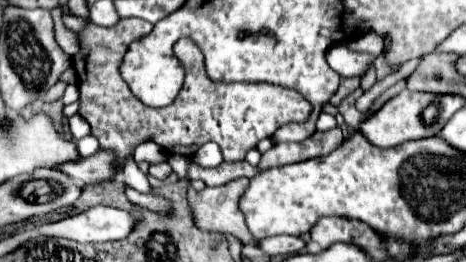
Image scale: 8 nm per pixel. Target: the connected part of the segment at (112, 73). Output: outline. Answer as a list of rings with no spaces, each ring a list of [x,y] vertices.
[[[135,17],[121,18],[114,27],[98,27],[90,23],[82,33],[80,33],[80,53],[72,57],[74,69],[78,73],[78,89],[80,89],[80,115],[86,117],[86,121],[92,127],[92,135],[100,141],[102,149],[112,149],[120,157],[118,165],[122,167],[124,157],[142,141],[152,139],[158,145],[162,145],[168,153],[178,153],[184,157],[192,157],[194,151],[208,143],[214,141],[220,145],[224,161],[236,161],[244,159],[244,155],[256,147],[258,141],[270,139],[278,127],[290,121],[302,121],[310,115],[310,105],[304,101],[304,97],[298,91],[279,85],[268,83],[216,83],[206,75],[204,69],[204,59],[202,51],[198,45],[190,39],[180,39],[180,43],[174,45],[174,53],[184,65],[186,77],[184,77],[184,87],[180,89],[178,97],[174,103],[166,107],[144,107],[144,103],[136,95],[128,95],[128,85],[124,83],[120,75],[120,63],[128,49],[128,45],[135,39],[143,37],[151,32],[153,25],[149,22],[142,22],[142,19]]]

